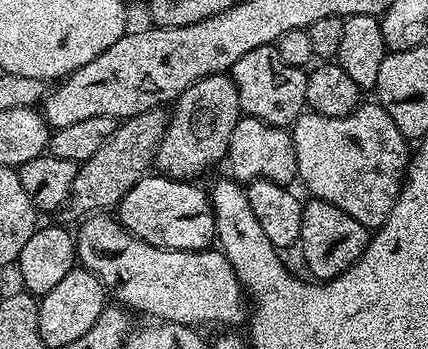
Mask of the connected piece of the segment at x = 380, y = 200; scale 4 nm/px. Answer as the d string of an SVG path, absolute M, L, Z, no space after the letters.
M364 102L345 117L304 113L290 132L302 186L308 187L314 198L345 209L345 213L361 221L361 225L378 229L389 217L403 187L409 143L397 125L393 125L393 117L389 117L378 102L370 102Z

